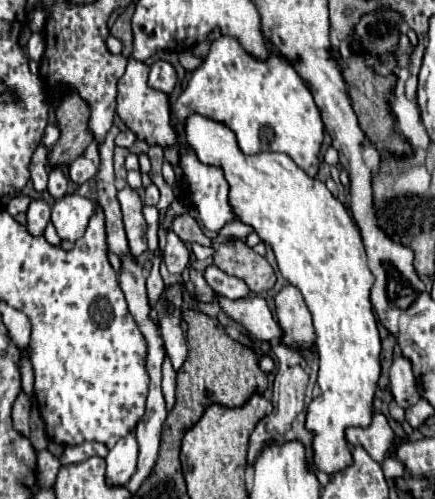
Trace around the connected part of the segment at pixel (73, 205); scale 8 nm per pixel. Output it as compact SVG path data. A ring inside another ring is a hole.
M77 193L65 195L63 199L55 201L51 209L51 221L57 229L57 235L61 239L77 241L85 233L93 211L95 211L95 203Z

